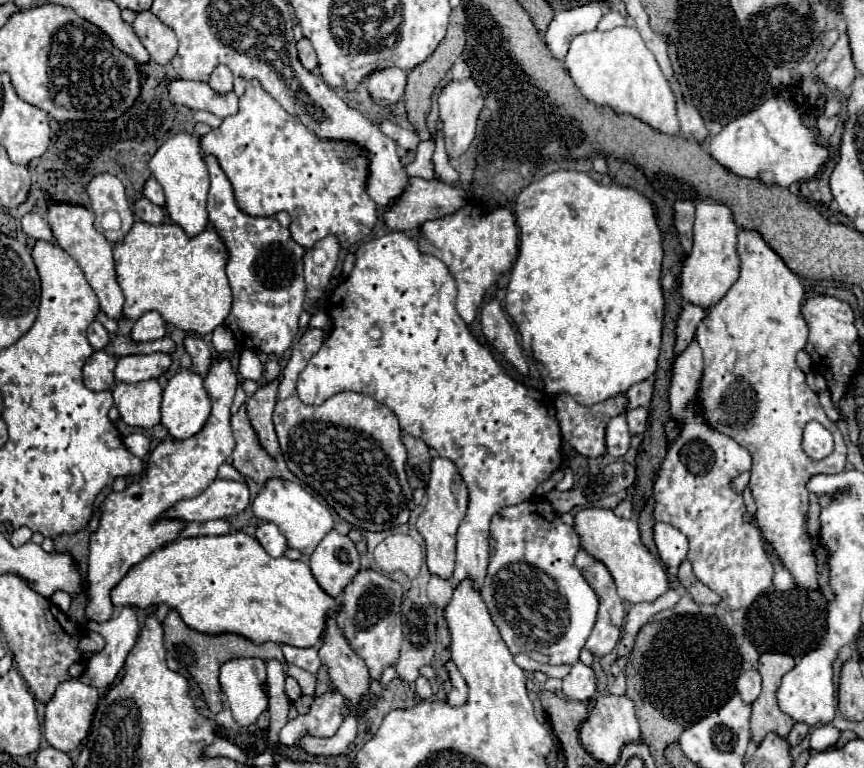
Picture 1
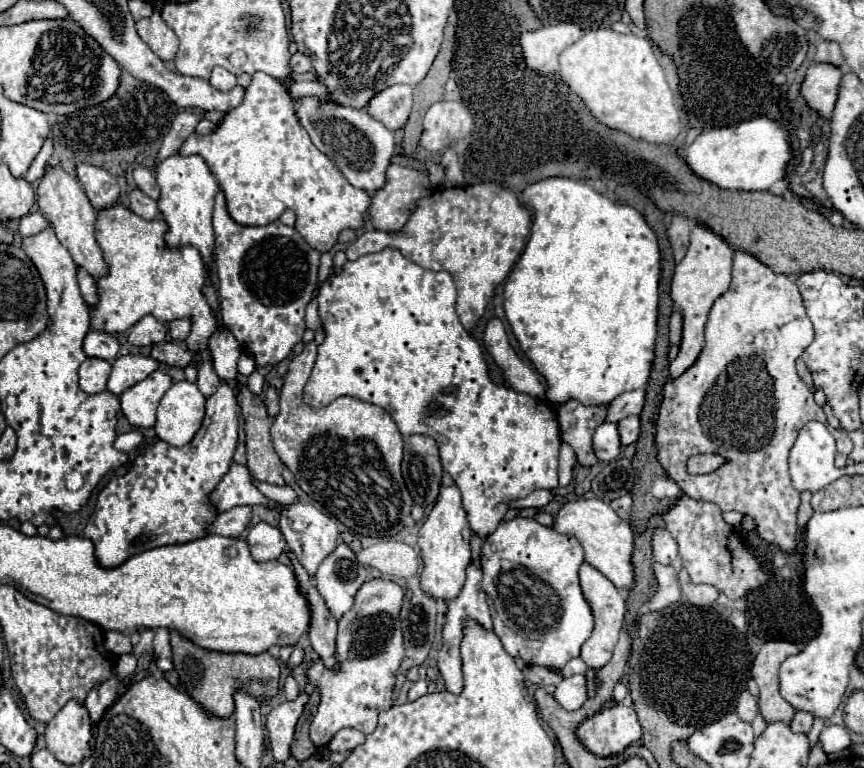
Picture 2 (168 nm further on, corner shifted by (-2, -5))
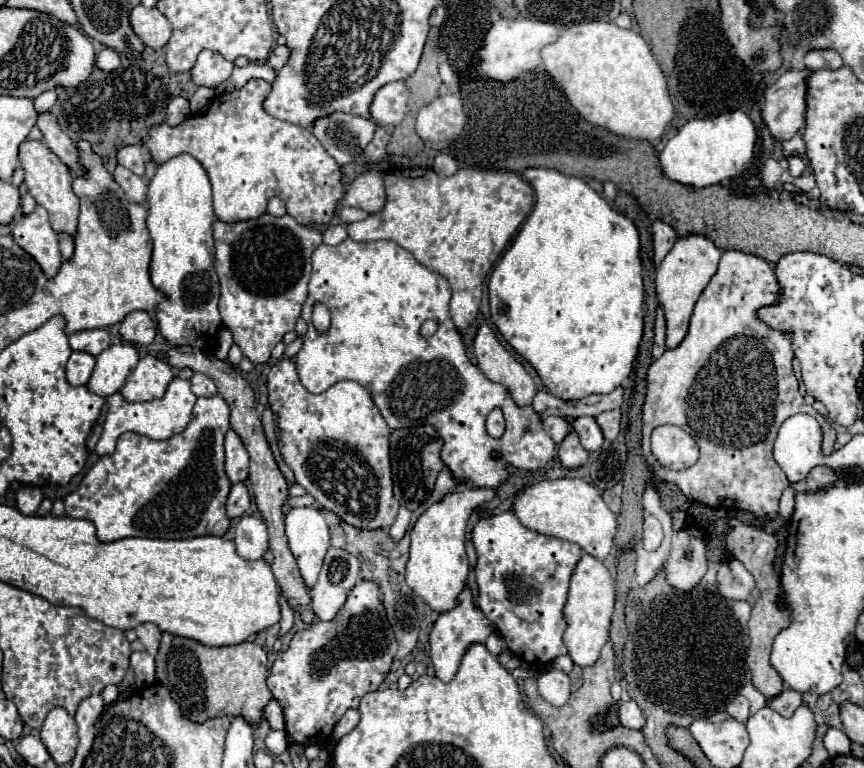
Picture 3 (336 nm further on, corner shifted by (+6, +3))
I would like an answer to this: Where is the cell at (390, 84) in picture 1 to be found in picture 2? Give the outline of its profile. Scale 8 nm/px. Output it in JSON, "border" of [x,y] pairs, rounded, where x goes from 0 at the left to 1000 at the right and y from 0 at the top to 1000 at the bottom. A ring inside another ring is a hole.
{"border":[[[456,109],[438,120],[426,133],[426,148],[440,156],[449,169],[461,169],[470,161],[477,141],[477,112]]]}

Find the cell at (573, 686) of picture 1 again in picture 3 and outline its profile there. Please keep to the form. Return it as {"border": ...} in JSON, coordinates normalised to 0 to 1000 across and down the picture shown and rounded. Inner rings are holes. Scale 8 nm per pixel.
{"border":[[[634,872],[634,875],[625,878],[623,880],[623,901],[632,914],[637,914],[641,919],[655,917],[655,911],[660,909],[657,878],[653,878],[648,872]]]}

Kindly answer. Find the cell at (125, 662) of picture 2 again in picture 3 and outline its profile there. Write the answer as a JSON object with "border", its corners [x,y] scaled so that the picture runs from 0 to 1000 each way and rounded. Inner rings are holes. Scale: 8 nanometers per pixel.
{"border":[[[153,849],[150,867],[156,875],[156,892],[167,896],[179,889],[179,859],[171,849]]]}

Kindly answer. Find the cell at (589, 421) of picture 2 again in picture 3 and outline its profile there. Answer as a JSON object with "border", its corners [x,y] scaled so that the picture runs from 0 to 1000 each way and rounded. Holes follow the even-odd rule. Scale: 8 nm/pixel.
{"border":[[[662,563],[655,573],[646,581],[646,599],[653,609],[671,609],[681,599],[681,589],[674,583],[669,568]]]}

